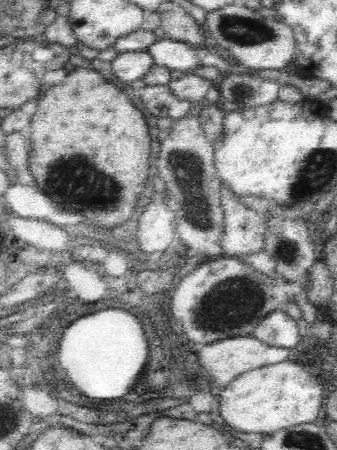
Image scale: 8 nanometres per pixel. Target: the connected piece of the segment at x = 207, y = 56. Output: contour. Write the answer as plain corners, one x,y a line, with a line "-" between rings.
168,37
154,41
148,52
152,54
154,63
167,67
170,71
192,72
196,67
214,66
220,70
222,76
229,74
228,61
217,51
198,49
187,43
180,43

